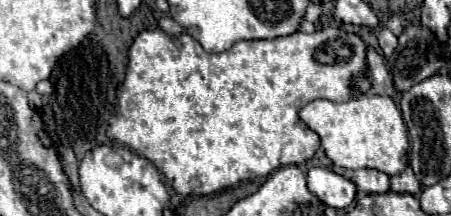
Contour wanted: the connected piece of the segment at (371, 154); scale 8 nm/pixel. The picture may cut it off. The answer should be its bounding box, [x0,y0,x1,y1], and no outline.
[300,93,410,175]

